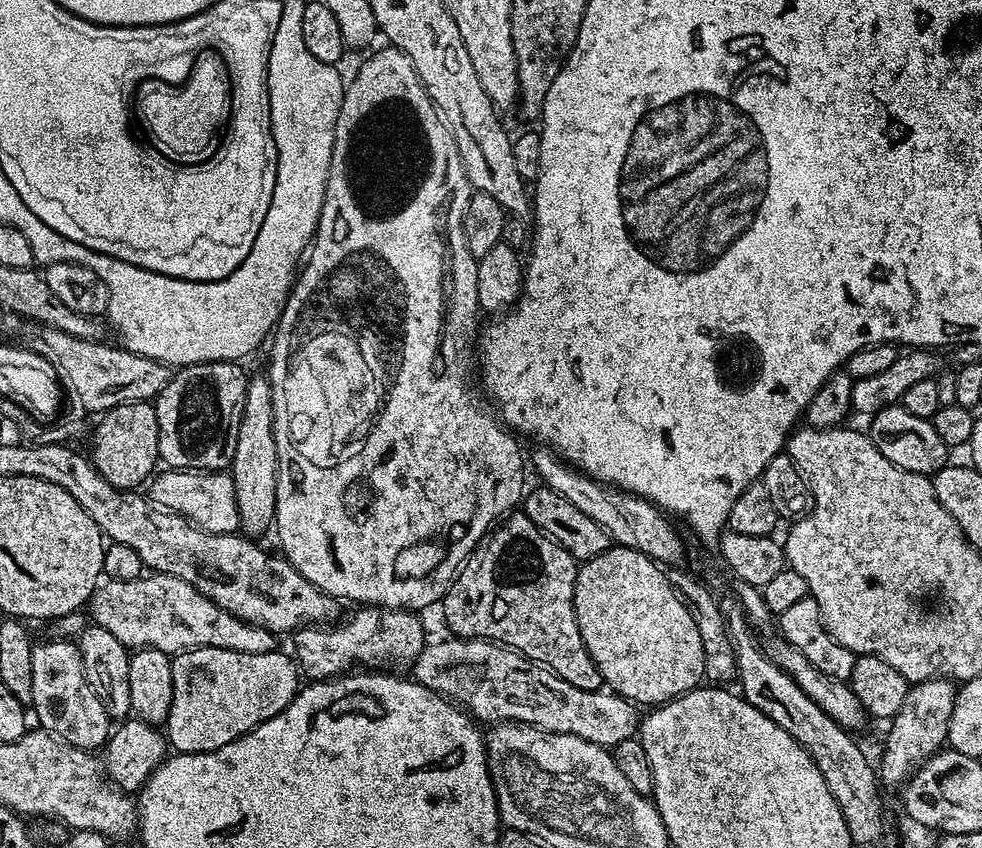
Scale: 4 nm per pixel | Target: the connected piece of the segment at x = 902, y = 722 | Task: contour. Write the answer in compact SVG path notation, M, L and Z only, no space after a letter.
M918 680L909 687L906 702L887 725L884 753L878 760L878 779L881 785L903 785L934 753L945 747L950 730L950 714L954 714L957 685L951 680Z

